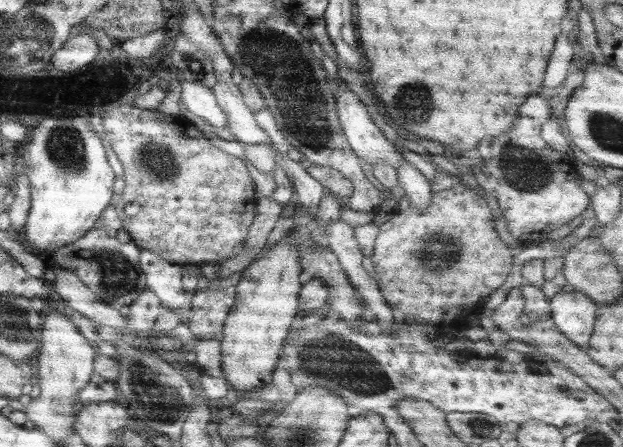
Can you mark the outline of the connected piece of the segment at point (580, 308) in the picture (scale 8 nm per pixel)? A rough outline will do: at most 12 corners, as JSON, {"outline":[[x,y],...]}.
{"outline":[[579,291],[550,299],[551,319],[575,345],[592,336],[596,303]]}

